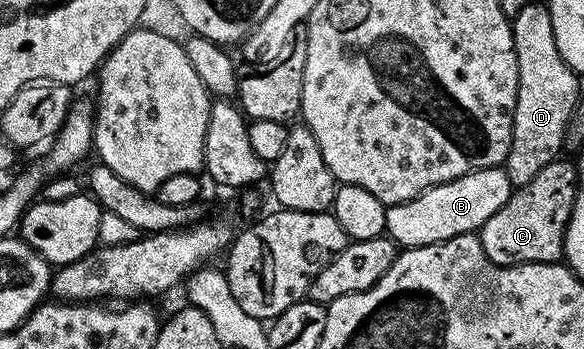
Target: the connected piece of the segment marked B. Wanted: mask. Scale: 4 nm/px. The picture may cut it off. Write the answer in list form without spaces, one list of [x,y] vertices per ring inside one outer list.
[[[505,168],[477,169],[448,183],[434,185],[416,194],[411,201],[396,203],[386,210],[385,236],[402,249],[435,245],[456,235],[477,233],[504,203],[508,203],[512,186]]]

